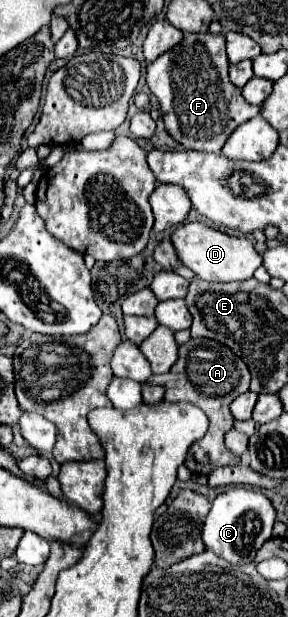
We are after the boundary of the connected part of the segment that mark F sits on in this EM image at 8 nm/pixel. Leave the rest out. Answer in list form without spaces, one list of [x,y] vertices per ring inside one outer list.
[[[187,33],[181,43],[165,51],[147,65],[147,85],[159,99],[169,135],[187,149],[221,153],[227,137],[247,119],[259,115],[261,107],[241,97],[241,89],[229,81],[229,59],[225,53],[225,35]]]

